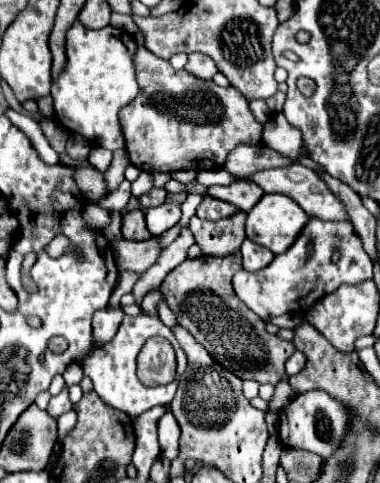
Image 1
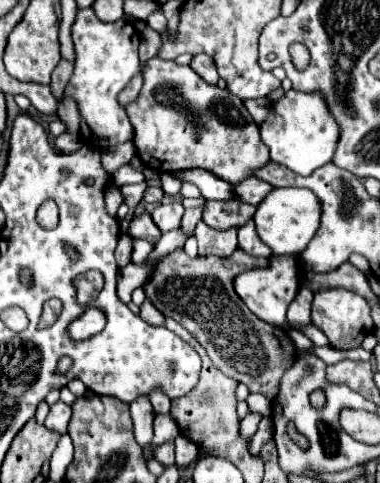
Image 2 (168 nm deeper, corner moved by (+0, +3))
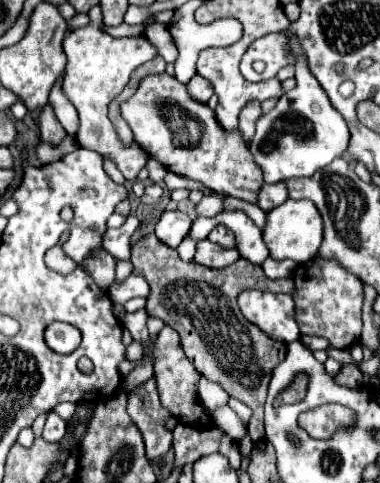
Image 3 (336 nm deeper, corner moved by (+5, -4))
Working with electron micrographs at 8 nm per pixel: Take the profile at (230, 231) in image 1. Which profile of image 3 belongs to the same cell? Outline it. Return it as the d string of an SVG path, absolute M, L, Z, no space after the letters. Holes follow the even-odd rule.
M208 239L200 241L198 243L198 251L196 251L196 257L194 261L198 261L200 265L206 265L206 267L228 267L230 263L238 261L240 259L240 253L238 249L226 249L226 247L220 247Z

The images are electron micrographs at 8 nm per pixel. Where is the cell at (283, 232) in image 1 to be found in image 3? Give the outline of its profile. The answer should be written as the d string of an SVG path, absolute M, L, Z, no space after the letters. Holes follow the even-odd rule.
M288 199L280 207L268 211L268 223L262 235L270 249L272 259L292 259L296 263L304 263L308 259L314 259L322 245L322 239L324 239L322 215L312 201Z

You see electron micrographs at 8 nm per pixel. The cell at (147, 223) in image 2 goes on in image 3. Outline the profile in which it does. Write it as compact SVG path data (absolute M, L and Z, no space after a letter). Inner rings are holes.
M148 235L142 241L138 241L132 249L130 261L134 265L134 273L142 275L152 289L152 293L148 297L148 315L156 315L166 325L176 329L180 333L182 349L184 349L186 357L194 363L194 367L202 375L206 375L210 381L218 383L230 397L240 399L242 403L246 403L252 409L252 417L248 421L248 433L254 443L260 441L264 437L264 401L266 401L270 375L272 375L272 369L286 357L286 345L270 339L256 325L248 323L246 317L242 315L242 311L238 309L236 299L246 289L258 289L258 291L270 291L270 293L292 293L292 277L272 281L264 275L260 265L254 265L246 259L238 259L236 263L232 263L224 269L208 269L196 261L186 263L178 257L178 251L160 243L156 239L156 235Z

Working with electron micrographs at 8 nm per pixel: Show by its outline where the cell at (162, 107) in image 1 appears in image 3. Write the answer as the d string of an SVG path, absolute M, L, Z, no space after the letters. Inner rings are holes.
M168 73L144 77L136 95L122 105L122 117L130 125L134 141L168 171L198 181L210 191L248 203L258 201L258 191L262 187L260 167L252 163L252 153L240 139L240 131L224 131L216 125L212 109L194 103L176 77L170 77Z

